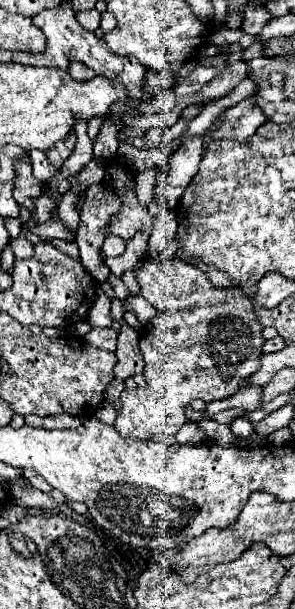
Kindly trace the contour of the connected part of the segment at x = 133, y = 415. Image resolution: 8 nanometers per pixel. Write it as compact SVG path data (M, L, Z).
M178 257L164 259L164 261L144 259L136 273L136 279L142 287L140 295L150 305L156 307L158 315L148 325L150 331L146 331L140 339L140 351L146 363L144 365L146 387L124 389L120 393L122 411L118 413L112 427L126 439L152 439L159 435L155 441L170 446L177 443L176 431L186 423L184 411L190 401L202 399L210 403L216 399L226 399L238 393L240 389L248 387L248 377L252 377L252 373L260 369L260 357L262 357L262 345L264 345L262 325L256 321L252 301L242 293L242 289L238 287L216 289L200 267L186 263Z

